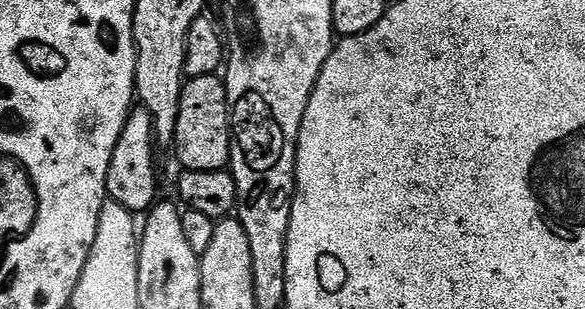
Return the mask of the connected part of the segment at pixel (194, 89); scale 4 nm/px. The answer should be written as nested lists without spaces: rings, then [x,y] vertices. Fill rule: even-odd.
[[[207,74],[187,79],[180,90],[180,103],[176,116],[176,137],[174,151],[184,170],[222,170],[232,161],[232,143],[230,133],[230,115],[228,113],[228,89],[224,86],[223,77]]]

